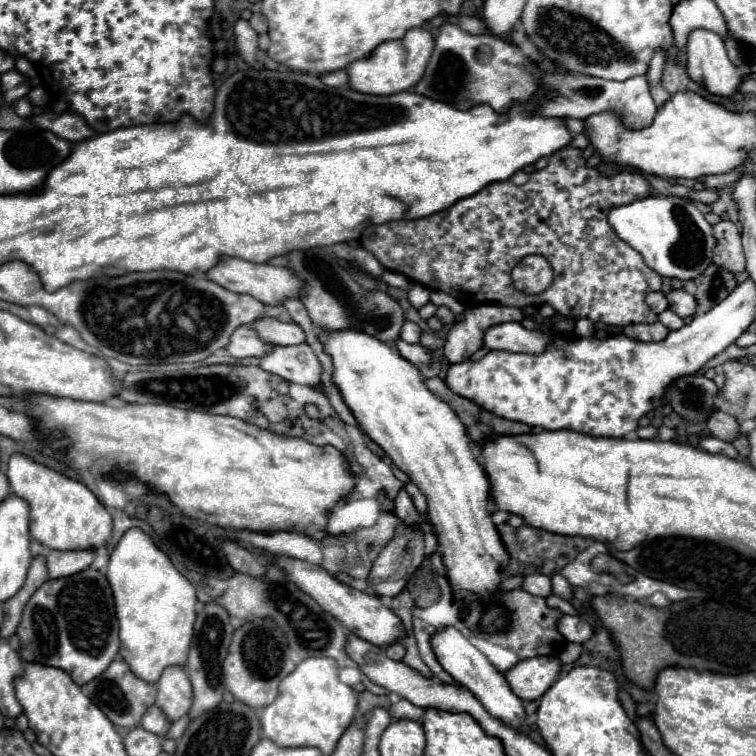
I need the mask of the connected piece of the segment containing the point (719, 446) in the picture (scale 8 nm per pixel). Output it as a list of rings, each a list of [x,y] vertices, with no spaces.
[[[716,437],[700,439],[700,449],[708,451],[708,453],[722,453],[722,455],[732,457],[732,459],[738,457],[738,451],[728,441],[722,441],[722,439],[716,439]]]

